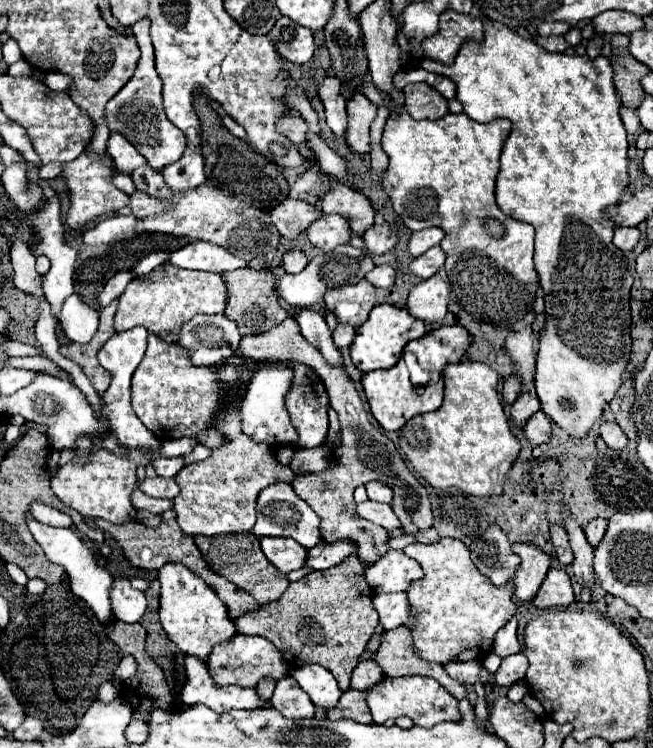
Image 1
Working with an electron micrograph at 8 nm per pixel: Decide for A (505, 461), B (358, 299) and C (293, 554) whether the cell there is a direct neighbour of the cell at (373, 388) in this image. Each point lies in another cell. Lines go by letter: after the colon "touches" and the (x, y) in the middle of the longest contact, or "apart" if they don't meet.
A: touches (428, 411)
B: apart
C: apart

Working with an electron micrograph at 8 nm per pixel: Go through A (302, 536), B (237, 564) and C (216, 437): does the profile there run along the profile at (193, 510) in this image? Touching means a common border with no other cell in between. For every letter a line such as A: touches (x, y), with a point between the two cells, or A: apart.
A: touches (258, 495)
B: touches (222, 533)
C: touches (224, 436)

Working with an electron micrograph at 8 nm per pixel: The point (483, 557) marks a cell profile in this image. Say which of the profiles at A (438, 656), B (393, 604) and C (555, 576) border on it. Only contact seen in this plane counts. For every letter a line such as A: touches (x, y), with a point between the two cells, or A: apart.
A: touches (484, 573)
B: apart
C: apart

